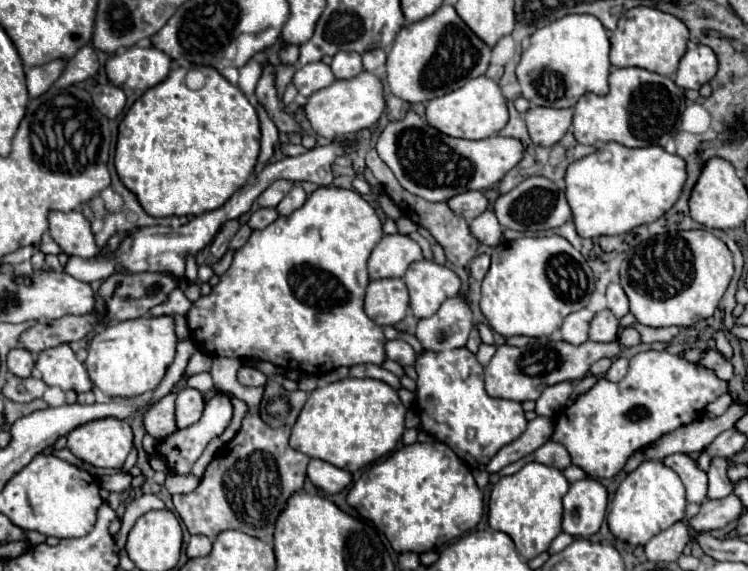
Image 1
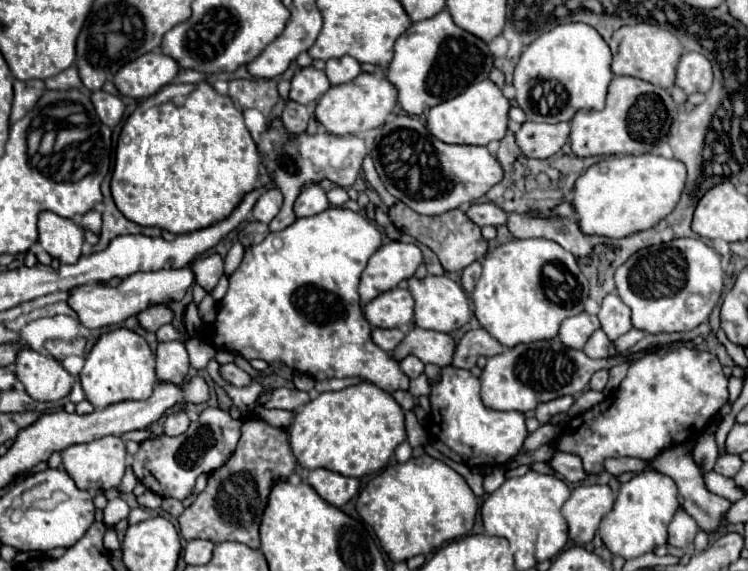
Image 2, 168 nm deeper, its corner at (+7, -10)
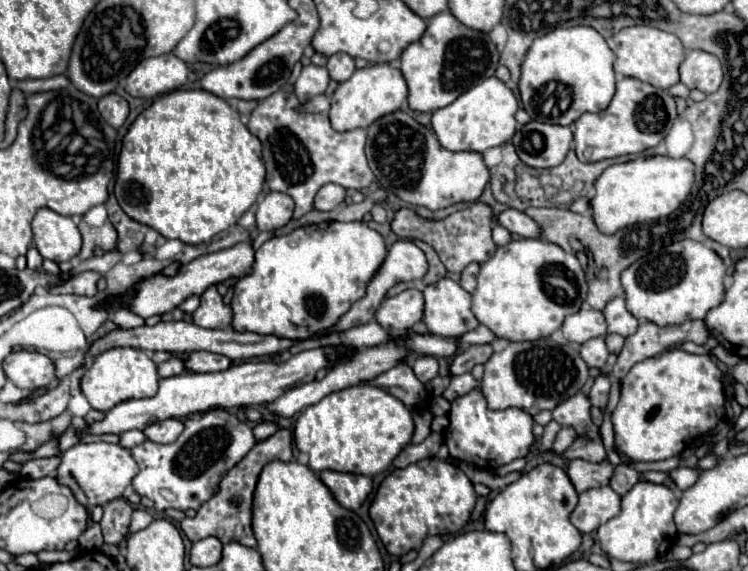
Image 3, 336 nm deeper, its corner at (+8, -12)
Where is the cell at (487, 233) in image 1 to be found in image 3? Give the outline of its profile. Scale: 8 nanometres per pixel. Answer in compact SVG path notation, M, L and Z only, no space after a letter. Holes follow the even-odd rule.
M494 224L494 228L492 228L492 238L494 238L494 244L496 244L496 246L504 246L504 244L510 242L512 234L510 234L506 228L502 228L500 224Z

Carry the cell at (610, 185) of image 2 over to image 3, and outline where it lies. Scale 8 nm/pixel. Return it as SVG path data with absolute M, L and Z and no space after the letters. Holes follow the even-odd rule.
M640 156L624 164L608 166L594 182L596 194L590 200L594 224L598 224L600 232L614 234L630 224L652 222L662 216L668 216L686 200L692 182L694 182L694 164L686 158L674 160L670 156L650 156L650 158Z

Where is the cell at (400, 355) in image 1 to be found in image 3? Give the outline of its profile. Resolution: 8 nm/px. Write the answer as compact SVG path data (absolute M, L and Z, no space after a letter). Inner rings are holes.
M432 356L416 358L410 366L412 366L414 374L418 376L418 380L424 382L424 384L426 384L428 380L432 380L432 378L438 374L438 362L436 362L436 358L432 358Z

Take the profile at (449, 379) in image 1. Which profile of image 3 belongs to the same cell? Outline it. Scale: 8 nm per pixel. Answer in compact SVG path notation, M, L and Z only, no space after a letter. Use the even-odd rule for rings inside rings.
M472 388L468 394L452 400L448 412L448 428L444 430L444 444L450 450L450 456L462 462L470 462L480 470L496 470L498 466L510 464L516 458L526 456L530 444L534 442L532 434L532 416L518 408L490 410L478 388Z

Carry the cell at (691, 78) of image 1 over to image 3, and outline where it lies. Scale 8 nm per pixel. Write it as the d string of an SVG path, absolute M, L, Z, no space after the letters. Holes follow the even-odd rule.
M702 50L688 52L686 60L680 64L680 82L690 90L698 88L704 94L716 92L722 82L720 60Z

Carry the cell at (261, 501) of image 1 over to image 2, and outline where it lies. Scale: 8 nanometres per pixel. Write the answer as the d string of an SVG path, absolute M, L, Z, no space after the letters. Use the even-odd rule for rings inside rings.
M243 420L241 440L231 458L215 472L209 474L207 488L193 500L179 516L179 528L185 540L235 540L249 548L259 548L259 522L267 506L267 496L277 478L287 480L295 470L295 456L289 446L285 428L273 428L263 420Z

